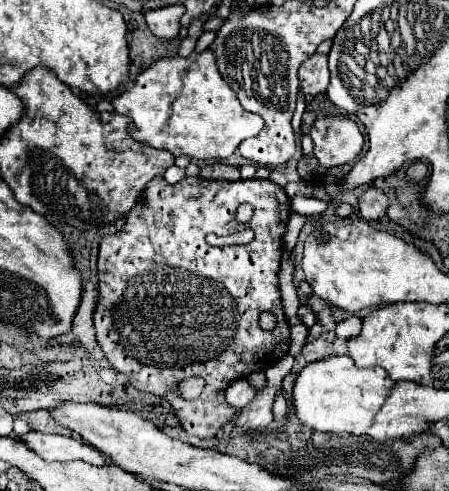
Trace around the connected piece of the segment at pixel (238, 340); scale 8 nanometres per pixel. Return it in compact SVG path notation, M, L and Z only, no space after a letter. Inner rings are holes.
M162 176L150 180L146 184L146 194L142 194L142 206L134 206L134 210L130 210L130 214L126 216L124 228L116 234L104 236L100 242L100 254L98 254L98 278L100 278L100 300L94 312L94 328L96 328L96 340L104 352L104 356L108 358L108 362L122 374L128 376L130 384L142 392L150 392L156 396L164 396L172 406L174 406L174 414L180 420L182 430L186 430L192 436L198 438L214 438L216 432L228 424L234 416L234 408L230 408L224 402L224 390L226 386L236 380L236 378L244 378L256 370L266 370L270 368L274 362L278 362L286 352L288 352L288 340L290 340L290 328L282 310L282 302L280 302L280 290L278 290L278 270L280 270L280 254L282 254L282 238L286 232L286 222L290 218L290 198L286 196L284 188L280 188L278 184L270 182L270 180L238 180L238 182L228 182L228 180L204 180L204 178L184 178L178 184L170 186ZM257 200L262 200L262 222L250 222L250 224L236 224L234 220L234 212L242 202L249 202L253 208L257 206ZM236 228L256 228L256 236L248 246L228 246L228 248L212 248L204 236L214 232L218 236L225 236L236 232ZM262 312L270 312L276 316L276 328L274 330L262 330L258 324L258 318ZM188 376L202 376L206 380L204 392L200 394L198 402L196 400L182 400L178 398L174 384L188 378Z

